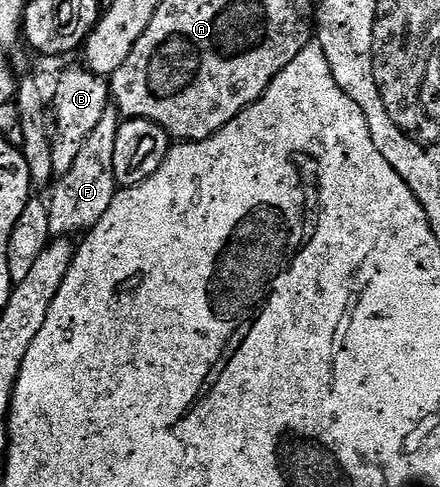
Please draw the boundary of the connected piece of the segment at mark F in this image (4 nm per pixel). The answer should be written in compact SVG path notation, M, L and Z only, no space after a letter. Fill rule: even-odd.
M110 105L106 113L102 113L102 121L86 137L86 145L74 157L74 165L70 165L70 173L59 176L51 188L52 199L47 200L49 213L49 229L56 237L76 237L87 232L110 209L110 201L118 190L114 177L114 141L120 139L122 126L121 116L115 106Z

